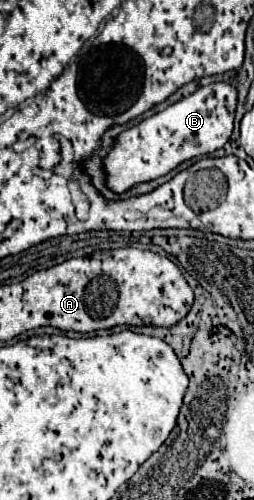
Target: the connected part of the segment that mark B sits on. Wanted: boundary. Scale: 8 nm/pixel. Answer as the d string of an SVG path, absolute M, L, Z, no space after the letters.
M216 82L197 88L191 96L127 128L115 138L111 152L103 158L105 186L115 194L123 194L135 184L169 174L191 158L201 158L223 148L233 132L237 100L237 90L232 85Z

